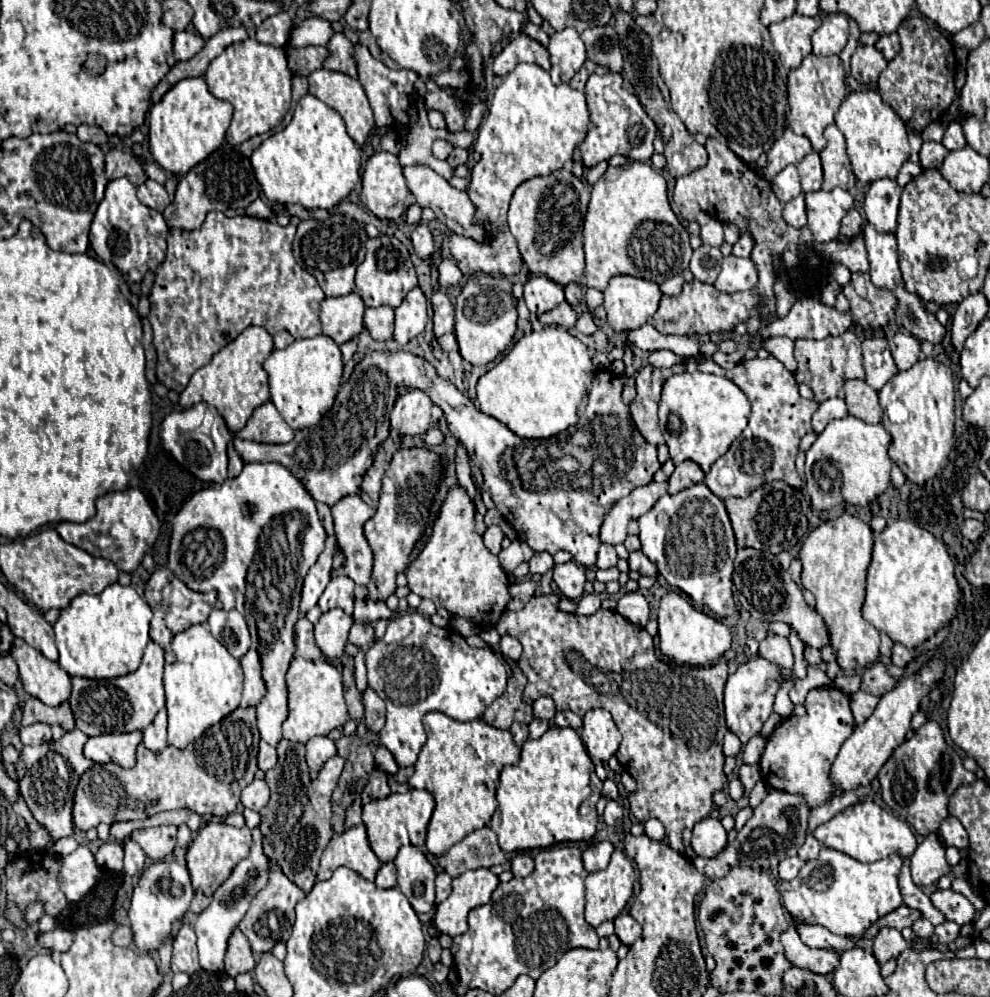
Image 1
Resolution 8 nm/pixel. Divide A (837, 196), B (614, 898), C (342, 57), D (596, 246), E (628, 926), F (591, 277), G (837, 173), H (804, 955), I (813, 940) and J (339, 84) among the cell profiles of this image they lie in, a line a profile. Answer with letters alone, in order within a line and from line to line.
A
B
C
D F
E
G
H
I
J

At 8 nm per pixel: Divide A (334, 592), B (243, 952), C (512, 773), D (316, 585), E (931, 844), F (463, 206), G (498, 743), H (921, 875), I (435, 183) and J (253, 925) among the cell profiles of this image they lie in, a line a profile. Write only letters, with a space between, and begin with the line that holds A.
A
B
C
D
E H
F I
G
J

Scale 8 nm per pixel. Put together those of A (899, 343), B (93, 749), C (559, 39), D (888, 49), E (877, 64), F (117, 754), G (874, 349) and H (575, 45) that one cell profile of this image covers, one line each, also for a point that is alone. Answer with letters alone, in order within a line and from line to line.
A
B F
C H
D
E
G

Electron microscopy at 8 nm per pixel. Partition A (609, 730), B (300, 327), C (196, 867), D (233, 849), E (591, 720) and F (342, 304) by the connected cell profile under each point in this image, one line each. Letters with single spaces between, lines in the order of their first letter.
A E
B
C D
F

